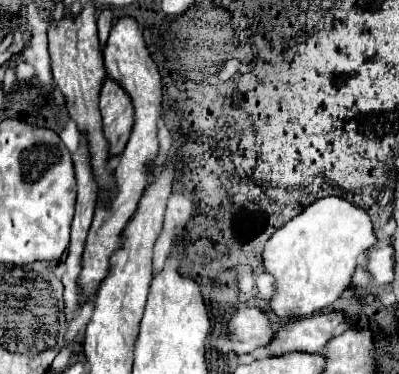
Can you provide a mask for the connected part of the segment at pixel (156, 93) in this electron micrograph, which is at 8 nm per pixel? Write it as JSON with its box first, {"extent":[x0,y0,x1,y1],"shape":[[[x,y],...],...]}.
{"extent":[79,17,161,295],"shape":[[[119,17],[113,23],[107,45],[103,47],[103,59],[105,59],[105,67],[107,67],[109,77],[119,81],[133,99],[135,127],[133,127],[129,143],[127,143],[125,151],[119,155],[119,163],[115,167],[119,193],[107,209],[101,203],[95,207],[93,223],[91,223],[85,253],[83,253],[83,271],[79,275],[79,285],[83,287],[85,295],[91,295],[97,289],[97,285],[103,281],[103,277],[107,275],[109,257],[115,249],[119,249],[121,233],[123,233],[127,221],[131,219],[131,215],[135,213],[137,201],[139,201],[139,197],[141,197],[141,193],[143,193],[143,189],[149,181],[147,163],[151,159],[155,159],[155,155],[159,151],[157,117],[161,115],[161,79],[159,79],[157,65],[155,65],[155,61],[151,59],[151,55],[147,51],[143,31],[139,29],[139,23],[133,17]]]}

